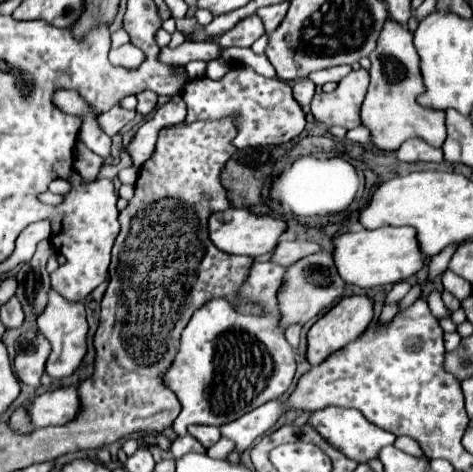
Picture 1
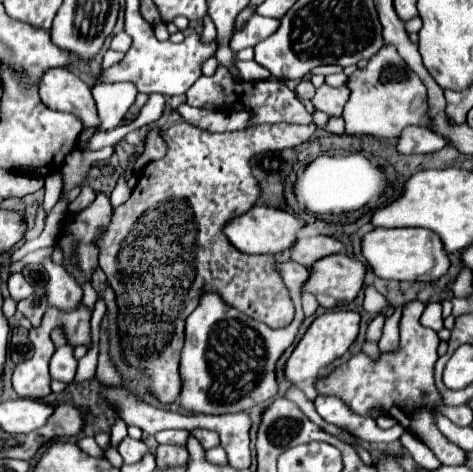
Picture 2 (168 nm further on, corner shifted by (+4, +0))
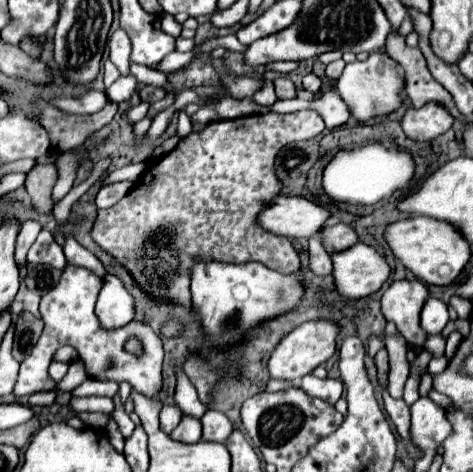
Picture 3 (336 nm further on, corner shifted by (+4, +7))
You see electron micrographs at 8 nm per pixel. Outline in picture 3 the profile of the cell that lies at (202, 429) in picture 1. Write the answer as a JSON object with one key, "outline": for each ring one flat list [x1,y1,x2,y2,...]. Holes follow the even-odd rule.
{"outline":[[206,410,200,422,202,422,202,440,224,442,232,432,232,422,218,410]]}

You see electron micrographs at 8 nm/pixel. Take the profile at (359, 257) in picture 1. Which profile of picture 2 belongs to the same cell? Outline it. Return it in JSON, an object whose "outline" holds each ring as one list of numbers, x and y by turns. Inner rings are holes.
{"outline":[[402,227,402,229,374,229,362,237,362,253,370,269,382,279,394,281,422,281,430,283,446,275,450,269,448,253,434,231,420,227]]}

